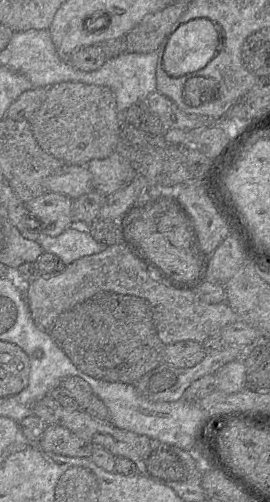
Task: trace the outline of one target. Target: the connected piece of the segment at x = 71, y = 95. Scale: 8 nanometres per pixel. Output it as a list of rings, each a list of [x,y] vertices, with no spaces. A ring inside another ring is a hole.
[[[61,82],[48,87],[46,98],[30,120],[33,135],[48,154],[67,165],[87,165],[93,159],[104,159],[116,151],[121,130],[121,115],[117,111],[113,91],[103,85],[83,82]]]

